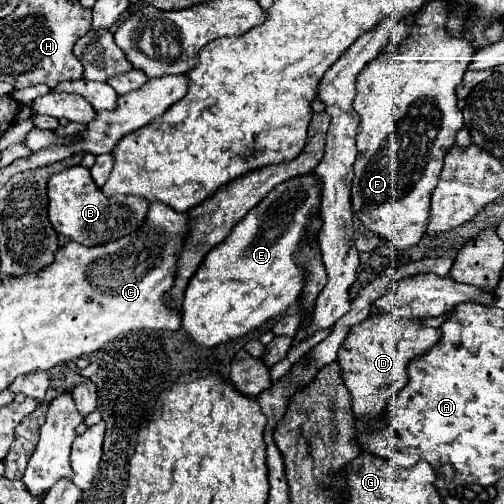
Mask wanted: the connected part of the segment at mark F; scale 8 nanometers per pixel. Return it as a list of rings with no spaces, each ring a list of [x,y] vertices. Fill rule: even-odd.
[[[446,1],[426,5],[418,11],[410,35],[398,44],[389,41],[380,57],[370,61],[356,79],[354,111],[360,115],[360,125],[356,135],[358,157],[354,163],[352,211],[370,233],[388,239],[398,249],[410,249],[422,239],[430,215],[430,193],[438,183],[448,149],[456,145],[456,133],[464,127],[462,111],[456,107],[456,87],[462,83],[462,75],[471,62],[472,35],[466,33],[462,39],[450,37],[444,31],[446,19]]]

